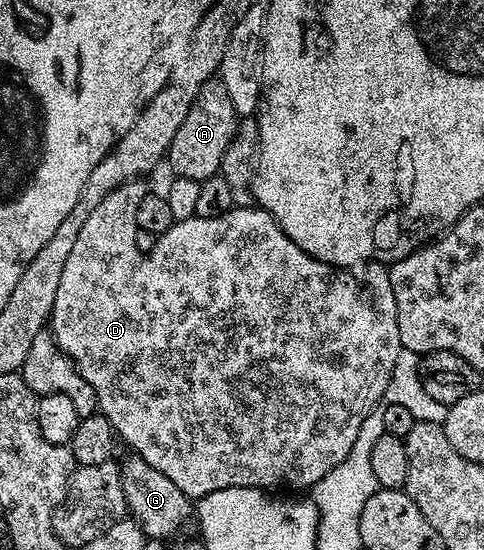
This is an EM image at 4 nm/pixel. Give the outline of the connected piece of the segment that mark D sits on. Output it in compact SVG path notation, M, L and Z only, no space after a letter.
M130 180L122 182L117 188L113 188L113 192L109 192L109 196L105 196L105 200L101 200L101 204L97 204L97 208L93 208L93 212L89 212L89 220L85 220L85 224L81 224L81 232L77 232L77 241L69 252L69 260L65 260L64 270L61 271L61 284L57 284L57 300L53 300L53 308L49 319L49 328L55 335L59 346L75 361L75 367L81 372L81 376L85 380L89 380L89 384L93 384L93 392L99 401L98 409L113 424L116 435L122 441L124 438L131 445L130 449L134 453L142 456L149 464L153 464L153 468L157 468L157 472L161 472L161 476L169 476L169 480L173 480L173 484L177 484L177 488L181 488L181 492L185 492L188 498L198 500L205 497L209 492L217 492L221 488L241 488L242 486L257 486L260 488L292 486L295 490L301 489L302 486L314 488L328 472L333 468L337 468L337 464L341 464L341 460L345 460L345 456L349 456L349 452L357 440L357 432L361 432L361 424L365 424L365 416L369 416L369 412L376 409L384 401L387 385L393 372L393 364L397 364L397 356L399 351L403 349L401 336L397 328L397 300L393 296L390 269L383 264L368 265L364 269L368 270L363 274L363 283L359 283L351 275L354 273L338 266L325 264L321 260L309 256L301 248L297 248L297 244L293 244L293 240L289 240L289 236L285 236L285 232L279 227L277 220L273 220L273 216L269 211L255 206L232 208L232 210L225 212L221 216L180 218L165 233L156 237L155 246L151 251L143 253L139 250L136 238L137 227L135 225L137 204L141 204L143 194L135 185L136 183Z

